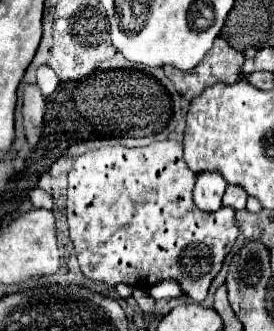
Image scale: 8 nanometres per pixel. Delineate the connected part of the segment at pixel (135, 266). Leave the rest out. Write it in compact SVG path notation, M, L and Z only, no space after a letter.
M175 140L153 142L143 148L111 146L79 156L69 172L67 222L85 278L107 288L115 288L117 284L151 288L163 280L175 280L189 298L203 302L211 280L221 270L223 258L239 236L239 228L233 208L221 206L217 212L201 212L193 204L193 184L195 174L187 168L183 148Z

